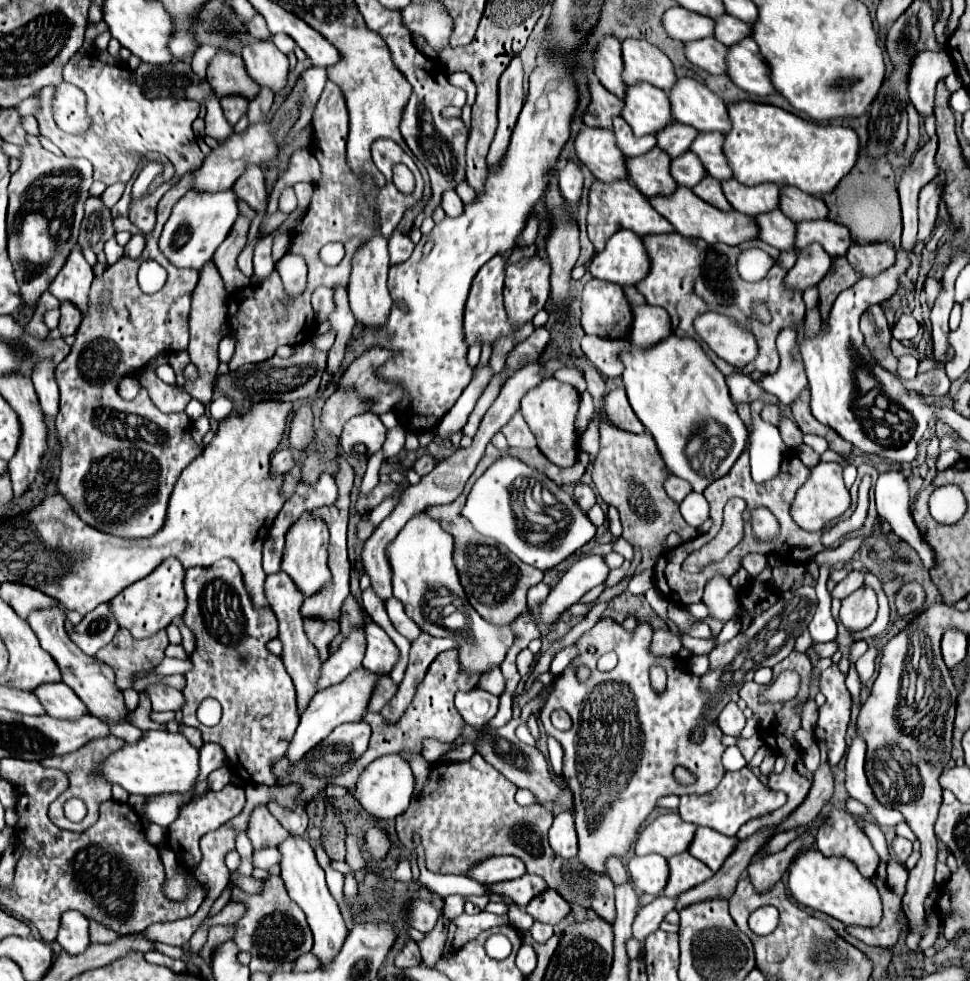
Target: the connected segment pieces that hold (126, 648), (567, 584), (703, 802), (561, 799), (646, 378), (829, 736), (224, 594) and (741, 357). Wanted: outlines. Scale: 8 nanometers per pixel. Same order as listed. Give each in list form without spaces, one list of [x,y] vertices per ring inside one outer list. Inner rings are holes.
[[[120,629],[114,635],[114,641],[102,647],[96,653],[96,657],[114,669],[116,685],[120,689],[126,689],[126,685],[132,685],[130,681],[134,679],[136,673],[148,673],[162,663],[166,647],[168,647],[166,629],[140,641],[134,639],[128,629]]]
[[[584,557],[578,559],[558,581],[558,585],[550,591],[548,599],[540,607],[540,619],[546,623],[554,623],[556,617],[566,611],[570,605],[578,603],[582,595],[586,595],[596,585],[602,585],[608,577],[610,569],[604,563],[604,557]]]
[[[742,767],[740,771],[724,773],[718,789],[714,789],[714,791],[710,791],[706,795],[682,795],[678,813],[688,823],[704,825],[704,827],[710,827],[710,829],[714,829],[714,831],[718,831],[722,835],[730,835],[732,837],[732,835],[738,833],[738,829],[746,821],[762,817],[762,815],[768,815],[774,809],[782,807],[784,803],[786,803],[786,795],[784,793],[768,789],[766,785],[760,783],[760,779],[756,779],[752,769]],[[756,799],[758,799],[758,805],[756,805]]]
[[[512,719],[508,725],[500,727],[500,729],[490,729],[490,733],[478,743],[478,753],[492,765],[496,767],[506,779],[510,779],[516,787],[522,787],[522,789],[532,789],[534,797],[538,797],[538,803],[546,803],[546,801],[552,801],[552,803],[558,803],[562,807],[566,807],[568,811],[574,813],[574,805],[572,805],[572,791],[568,787],[560,787],[552,781],[550,777],[550,771],[548,771],[548,763],[544,759],[544,755],[532,747],[532,745],[526,745],[522,743],[514,731],[516,727],[520,725],[520,719]]]
[[[670,335],[668,339],[660,341],[658,345],[646,351],[632,349],[630,353],[624,353],[622,363],[626,367],[622,379],[630,405],[642,421],[642,425],[646,427],[646,431],[652,433],[658,445],[658,453],[664,465],[668,465],[668,471],[688,481],[692,485],[692,491],[696,493],[702,493],[710,483],[724,477],[744,451],[748,431],[744,421],[740,421],[736,413],[736,403],[730,399],[724,375],[714,367],[714,363],[708,359],[702,347],[694,339]]]
[[[838,665],[828,667],[820,675],[820,691],[826,697],[826,703],[820,707],[820,717],[815,726],[815,736],[826,741],[830,765],[838,765],[844,755],[844,737],[850,721],[852,697],[844,683],[846,675]]]
[[[222,559],[214,563],[212,567],[188,569],[184,587],[186,587],[186,597],[188,597],[184,623],[196,635],[196,651],[190,655],[194,669],[186,673],[186,687],[184,687],[186,705],[182,709],[182,715],[184,715],[182,721],[184,725],[198,727],[202,731],[204,741],[214,741],[222,745],[222,749],[228,755],[228,761],[240,761],[240,755],[266,755],[266,761],[260,763],[260,767],[256,767],[258,777],[242,777],[242,779],[248,783],[274,785],[272,765],[284,757],[290,745],[290,739],[294,737],[294,731],[298,727],[294,683],[290,675],[286,673],[282,659],[266,649],[266,643],[278,635],[278,621],[270,609],[256,609],[252,605],[250,595],[246,593],[242,585],[242,573],[234,561]],[[206,697],[214,697],[222,705],[222,719],[214,727],[204,727],[196,719],[196,709]]]
[[[704,313],[694,321],[694,329],[720,359],[734,365],[736,369],[748,365],[758,353],[752,333],[738,327],[730,317]]]

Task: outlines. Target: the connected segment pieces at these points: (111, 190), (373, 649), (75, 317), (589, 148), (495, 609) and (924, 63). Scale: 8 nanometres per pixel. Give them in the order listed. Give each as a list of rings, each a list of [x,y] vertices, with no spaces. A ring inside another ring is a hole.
[[[116,183],[116,185],[108,187],[108,189],[100,195],[100,199],[102,199],[102,203],[108,205],[108,209],[112,209],[112,207],[118,203],[118,199],[122,197],[122,191],[124,191],[124,185],[122,185],[122,183]]]
[[[376,623],[366,625],[366,639],[368,639],[368,649],[364,657],[364,669],[372,673],[390,675],[400,657],[398,647]]]
[[[64,301],[64,303],[60,305],[60,311],[62,311],[62,317],[60,317],[60,325],[58,325],[58,329],[60,329],[62,337],[74,335],[76,329],[78,329],[78,325],[80,325],[80,321],[82,321],[80,311],[78,311],[72,303],[68,303],[68,301]]]
[[[584,127],[576,137],[576,155],[600,181],[628,179],[626,157],[608,129]]]
[[[492,443],[486,447],[484,457],[480,459],[476,471],[472,473],[470,481],[466,483],[466,489],[462,491],[462,495],[448,503],[448,505],[436,505],[426,509],[426,513],[436,519],[448,533],[454,535],[456,539],[456,547],[454,547],[454,561],[460,573],[460,581],[462,587],[468,595],[470,605],[492,625],[502,627],[502,625],[510,625],[520,613],[526,611],[526,591],[532,585],[538,585],[544,577],[544,573],[540,569],[534,569],[532,565],[526,565],[522,561],[518,561],[518,557],[514,557],[504,545],[498,545],[494,539],[482,537],[472,525],[470,521],[466,521],[466,517],[462,517],[462,505],[466,501],[466,495],[472,487],[472,483],[500,457],[500,449],[496,449]]]
[[[922,51],[910,61],[908,93],[922,119],[934,111],[936,85],[950,73],[954,73],[954,61],[950,61],[948,53]]]

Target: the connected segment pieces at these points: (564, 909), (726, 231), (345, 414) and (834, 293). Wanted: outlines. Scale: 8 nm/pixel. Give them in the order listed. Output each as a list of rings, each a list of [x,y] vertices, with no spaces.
[[[548,889],[542,897],[534,897],[534,901],[530,901],[526,911],[534,917],[534,921],[558,925],[570,915],[570,903],[554,893],[554,889]]]
[[[678,187],[676,193],[670,197],[652,197],[650,203],[662,217],[666,217],[674,225],[676,233],[680,233],[684,237],[704,239],[704,241],[708,241],[708,245],[714,245],[714,243],[740,245],[742,241],[752,241],[758,237],[758,225],[756,225],[754,217],[746,217],[736,211],[728,211],[728,213],[720,211],[720,209],[704,203],[702,199],[698,199],[688,187]]]
[[[336,389],[324,405],[322,411],[322,423],[324,429],[332,435],[338,437],[344,423],[352,417],[366,411],[366,401],[362,401],[362,397],[358,397],[358,393],[354,393],[354,389]]]
[[[836,257],[832,261],[832,269],[828,271],[828,275],[822,279],[822,283],[818,285],[820,291],[820,317],[822,321],[826,321],[826,313],[830,313],[834,299],[838,297],[838,293],[842,293],[844,289],[852,287],[862,275],[846,261],[846,257]]]

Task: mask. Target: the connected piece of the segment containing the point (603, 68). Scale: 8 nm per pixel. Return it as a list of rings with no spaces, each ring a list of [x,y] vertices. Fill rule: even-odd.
[[[614,37],[604,39],[598,45],[598,51],[594,55],[596,63],[596,77],[600,83],[614,93],[616,97],[624,99],[626,97],[626,83],[622,81],[622,49],[620,41]]]

